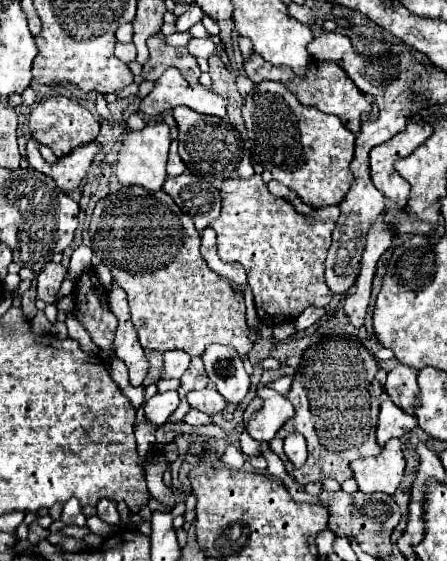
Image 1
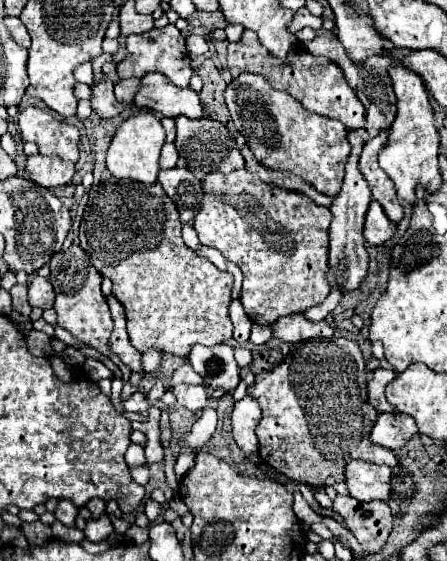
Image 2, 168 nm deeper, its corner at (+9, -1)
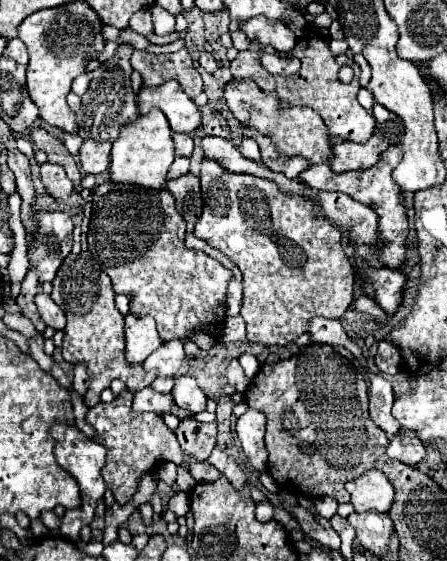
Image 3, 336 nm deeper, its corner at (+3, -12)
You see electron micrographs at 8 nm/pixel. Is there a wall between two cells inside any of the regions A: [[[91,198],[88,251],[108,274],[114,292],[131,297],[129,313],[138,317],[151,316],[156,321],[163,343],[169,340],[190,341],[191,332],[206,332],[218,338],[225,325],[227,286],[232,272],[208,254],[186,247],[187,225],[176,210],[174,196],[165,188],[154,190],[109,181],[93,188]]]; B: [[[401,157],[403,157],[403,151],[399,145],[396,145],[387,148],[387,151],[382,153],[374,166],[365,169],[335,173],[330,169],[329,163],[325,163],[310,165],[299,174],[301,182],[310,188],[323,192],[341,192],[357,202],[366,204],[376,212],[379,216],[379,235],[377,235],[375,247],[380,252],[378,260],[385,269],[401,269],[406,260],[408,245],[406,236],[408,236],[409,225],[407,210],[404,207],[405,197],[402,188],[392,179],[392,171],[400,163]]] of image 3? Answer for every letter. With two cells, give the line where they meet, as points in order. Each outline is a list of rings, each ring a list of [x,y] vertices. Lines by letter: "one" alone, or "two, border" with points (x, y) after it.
A: one
B: one

